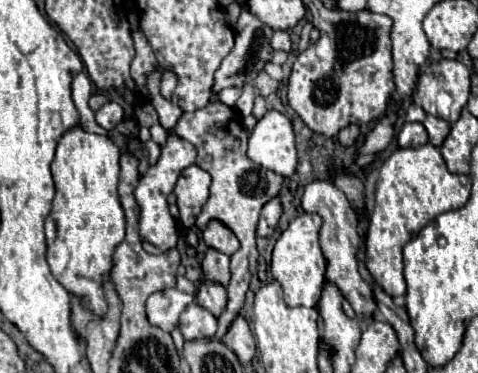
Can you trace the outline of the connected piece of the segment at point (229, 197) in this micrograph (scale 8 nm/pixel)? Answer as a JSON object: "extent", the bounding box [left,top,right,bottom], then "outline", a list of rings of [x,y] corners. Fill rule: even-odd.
{"extent":[176,101,282,339],"outline":[[[210,101],[206,107],[202,107],[194,113],[184,113],[176,125],[176,133],[182,139],[188,139],[196,147],[196,151],[198,151],[196,163],[212,175],[210,197],[204,203],[204,207],[196,219],[196,227],[204,229],[208,219],[218,219],[224,225],[228,225],[240,241],[240,249],[230,257],[232,279],[230,279],[230,285],[226,287],[228,289],[228,305],[226,305],[224,313],[218,317],[216,337],[222,339],[226,329],[230,327],[230,321],[240,313],[252,271],[256,269],[256,259],[258,259],[256,225],[258,225],[260,209],[264,207],[266,201],[270,201],[278,195],[278,191],[282,187],[282,177],[278,177],[274,171],[254,165],[246,157],[248,137],[240,123],[240,115],[232,107],[226,107],[218,101]]]}

